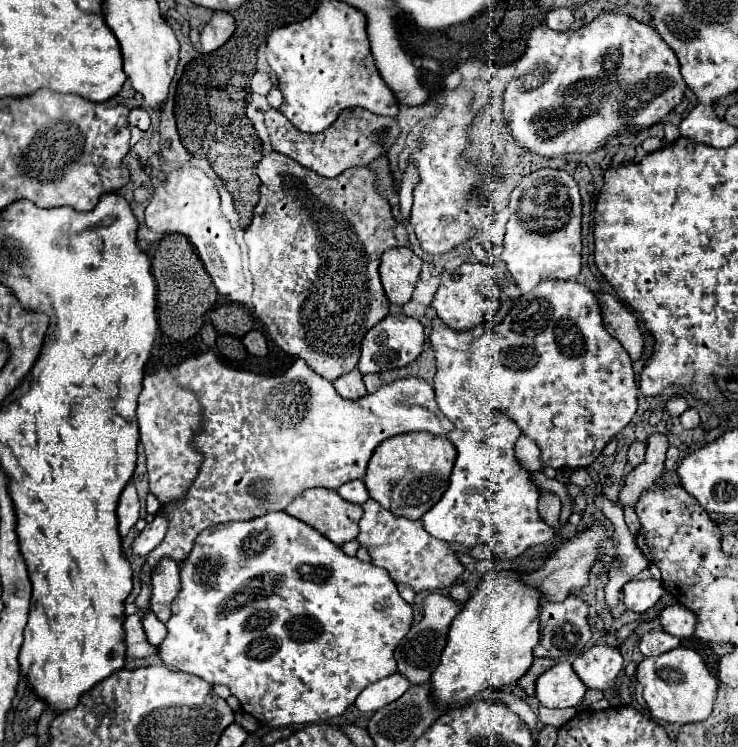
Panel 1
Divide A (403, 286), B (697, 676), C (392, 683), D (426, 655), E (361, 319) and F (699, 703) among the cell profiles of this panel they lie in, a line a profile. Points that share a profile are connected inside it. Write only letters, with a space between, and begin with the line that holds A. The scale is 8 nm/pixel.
A
B F
C
D
E

